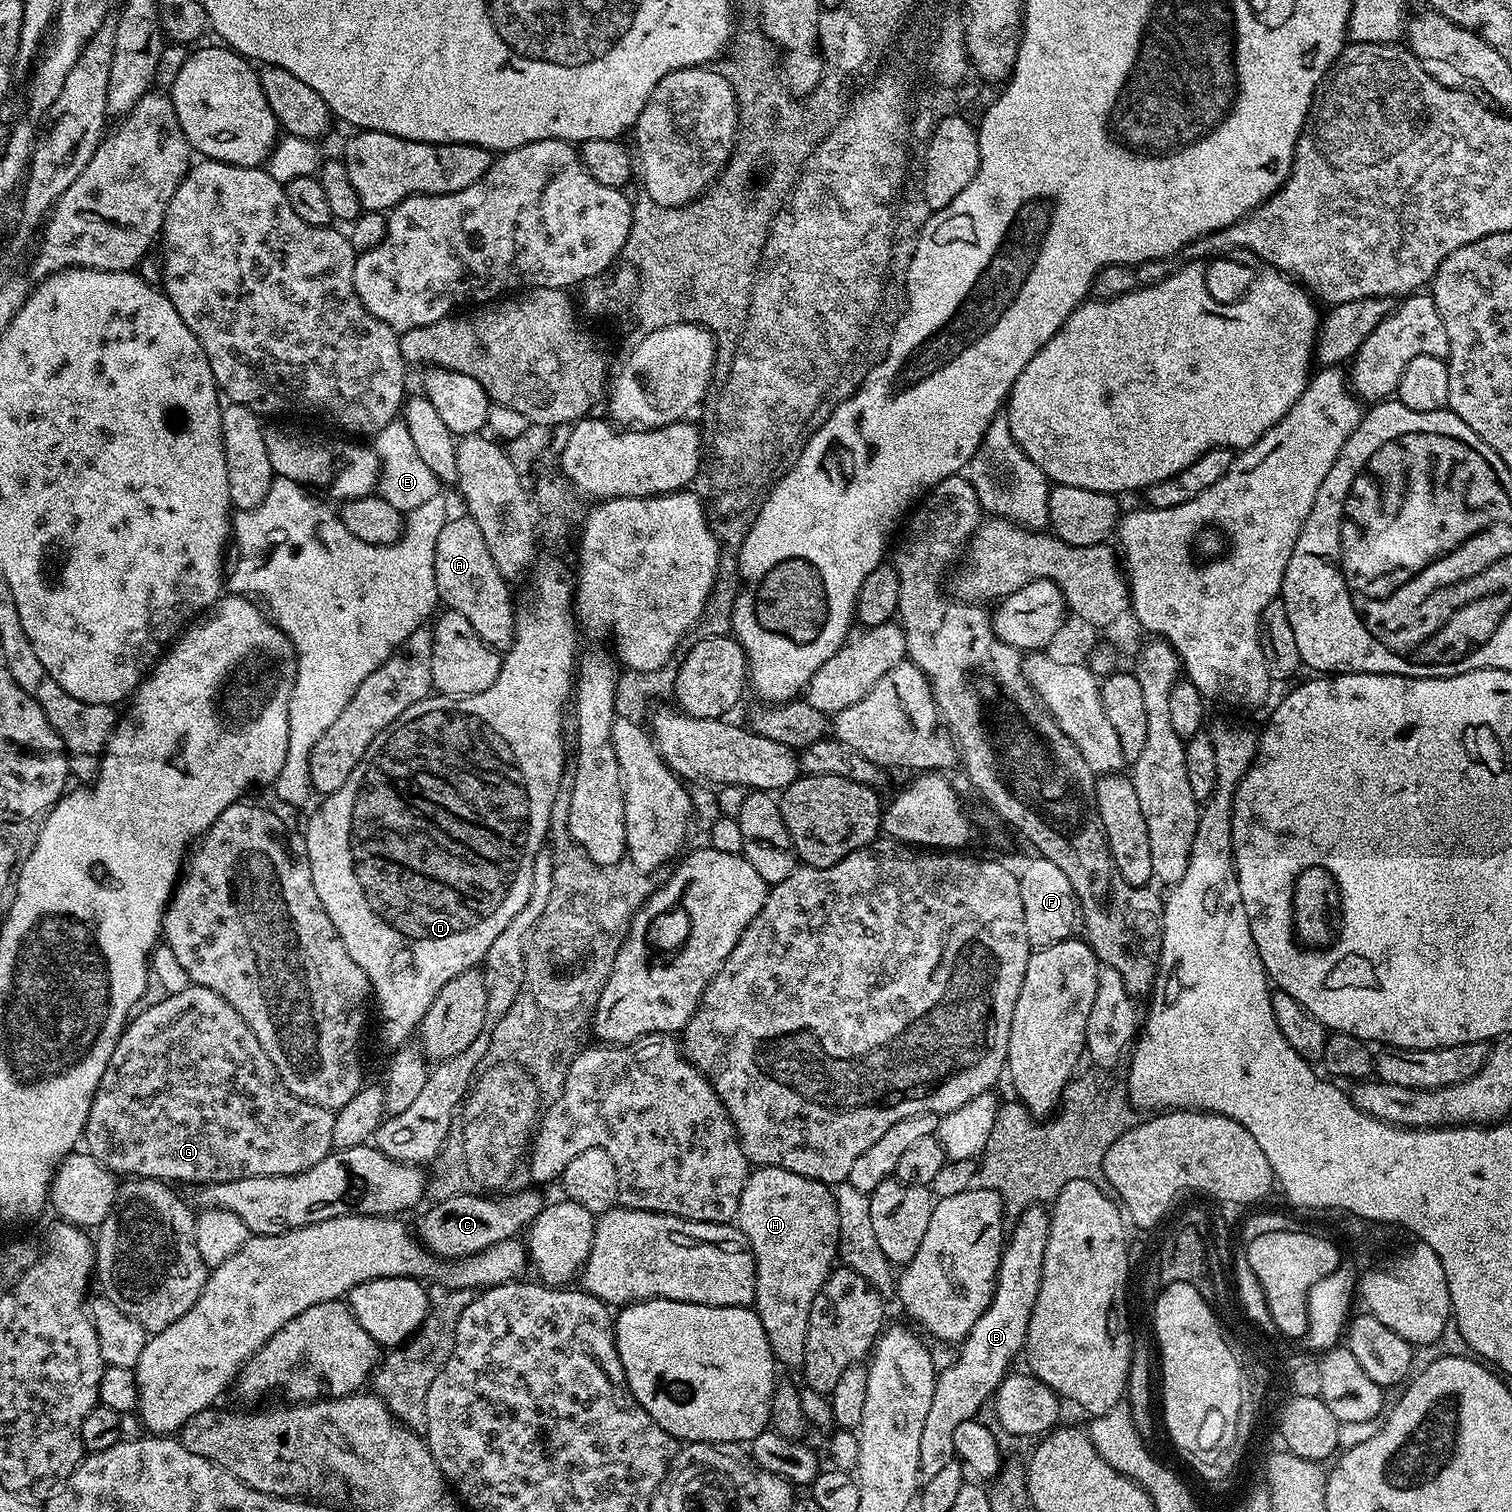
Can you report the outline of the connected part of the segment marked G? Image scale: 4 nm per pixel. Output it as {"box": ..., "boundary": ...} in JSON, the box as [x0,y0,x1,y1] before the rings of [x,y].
{"box":[82,983,335,1186],"boundary":[[[189,983],[186,990],[178,990],[178,994],[167,994],[163,999],[154,1001],[149,1008],[141,1007],[129,1019],[123,1034],[118,1038],[118,1046],[114,1046],[114,1054],[110,1054],[110,1066],[106,1066],[106,1074],[102,1074],[102,1082],[98,1082],[98,1090],[94,1094],[94,1102],[90,1106],[90,1114],[84,1127],[82,1144],[88,1155],[93,1156],[108,1171],[124,1178],[163,1180],[175,1182],[177,1185],[203,1186],[234,1182],[238,1178],[302,1174],[302,1170],[310,1170],[310,1166],[318,1166],[318,1162],[322,1162],[322,1158],[326,1158],[329,1152],[333,1151],[335,1111],[306,1102],[287,1088],[274,1062],[270,1062],[266,1050],[262,1050],[262,1042],[254,1038],[254,1030],[250,1030],[250,1026],[242,1022],[242,1014],[238,1014],[238,1010],[234,1010],[234,1006],[230,1006],[230,1002],[222,998],[222,994],[214,994],[214,990],[206,986]]]}

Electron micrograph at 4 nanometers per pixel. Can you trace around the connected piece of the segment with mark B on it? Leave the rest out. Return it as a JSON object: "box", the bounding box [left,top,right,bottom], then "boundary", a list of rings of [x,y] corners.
{"box":[918,1206,1050,1480],"boundary":[[[1044,1206],[1028,1208],[1015,1219],[1014,1224],[1016,1229],[1013,1232],[1011,1229],[1000,1259],[990,1306],[959,1345],[961,1348],[956,1361],[936,1377],[934,1398],[922,1426],[922,1439],[918,1442],[920,1474],[924,1480],[934,1478],[942,1466],[953,1463],[956,1456],[954,1426],[973,1419],[979,1409],[995,1397],[996,1387],[1013,1367],[1012,1359],[1024,1352],[1030,1314],[1034,1310],[1038,1286],[1042,1282],[1042,1258],[1046,1254],[1046,1242],[1050,1234],[1049,1209]]]}

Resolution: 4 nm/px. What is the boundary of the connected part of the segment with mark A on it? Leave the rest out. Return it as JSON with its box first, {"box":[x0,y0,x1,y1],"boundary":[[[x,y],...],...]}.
{"box":[434,515,516,650],"boundary":[[[453,515],[446,526],[442,526],[438,546],[434,546],[434,582],[438,586],[440,604],[447,611],[462,614],[484,644],[497,650],[510,647],[516,638],[514,600],[512,604],[512,592],[508,589],[511,587],[498,566],[494,566],[482,530],[478,530],[478,522],[474,522],[471,516]]]}

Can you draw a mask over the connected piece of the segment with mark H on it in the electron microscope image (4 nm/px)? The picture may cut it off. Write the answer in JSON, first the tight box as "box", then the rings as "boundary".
{"box":[735,1166,840,1368],"boundary":[[[756,1166],[748,1173],[742,1196],[738,1202],[735,1223],[748,1240],[756,1263],[756,1298],[754,1311],[758,1314],[764,1338],[770,1342],[772,1359],[784,1368],[804,1367],[806,1330],[810,1322],[810,1306],[822,1290],[826,1278],[834,1270],[838,1260],[840,1242],[840,1219],[836,1209],[836,1197],[829,1185],[782,1170],[778,1166]]]}

